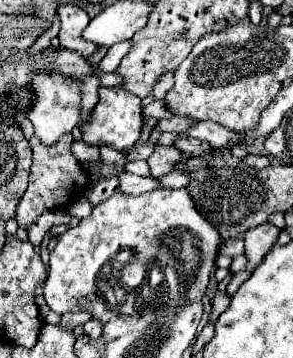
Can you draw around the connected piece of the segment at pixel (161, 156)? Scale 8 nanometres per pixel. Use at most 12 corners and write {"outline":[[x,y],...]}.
{"outline":[[155,146],[149,166],[151,176],[169,174],[179,162],[175,146]]}

